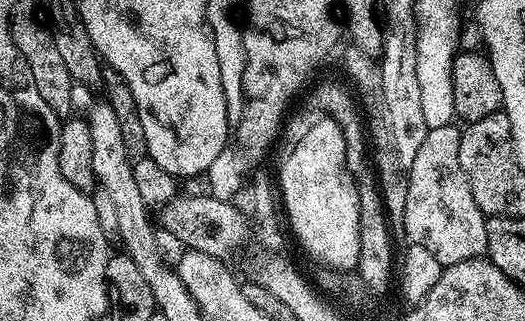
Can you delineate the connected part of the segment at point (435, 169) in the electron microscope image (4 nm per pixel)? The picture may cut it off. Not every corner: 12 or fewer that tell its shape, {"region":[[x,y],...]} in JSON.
{"region":[[462,129],[426,130],[401,228],[443,267],[482,257]]}

